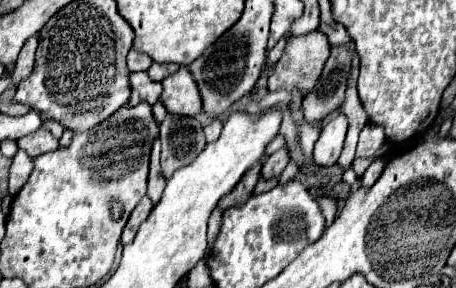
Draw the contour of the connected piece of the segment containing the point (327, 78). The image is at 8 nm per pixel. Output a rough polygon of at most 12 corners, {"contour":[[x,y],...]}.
{"contour":[[331,48],[315,90],[303,100],[307,122],[343,104],[351,76],[349,48]]}

